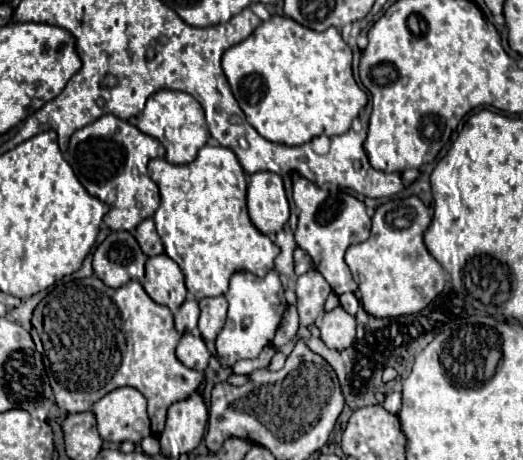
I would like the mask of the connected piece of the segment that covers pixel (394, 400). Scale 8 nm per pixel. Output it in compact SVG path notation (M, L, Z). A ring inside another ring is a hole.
M400 392L386 394L386 398L384 398L382 406L386 406L390 414L398 414L398 412L400 412Z

